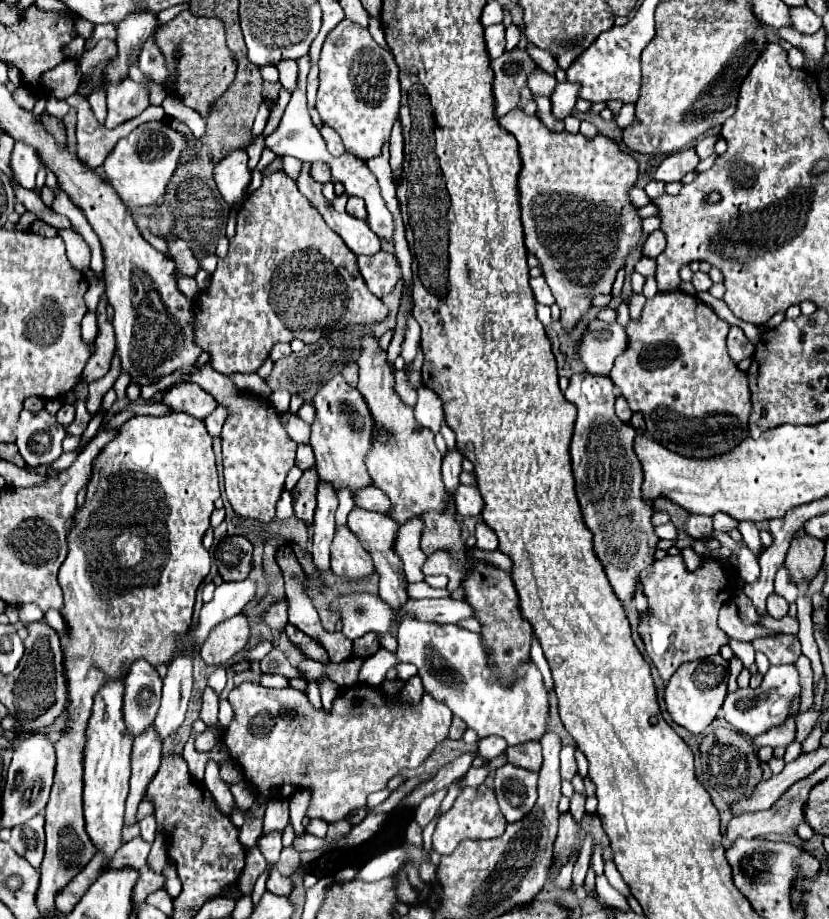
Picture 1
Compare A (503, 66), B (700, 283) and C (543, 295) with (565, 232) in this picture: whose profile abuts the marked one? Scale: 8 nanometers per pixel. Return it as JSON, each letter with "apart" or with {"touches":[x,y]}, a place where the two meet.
{"A":{"touches":[508,112]},"B":"apart","C":{"touches":[550,288]}}

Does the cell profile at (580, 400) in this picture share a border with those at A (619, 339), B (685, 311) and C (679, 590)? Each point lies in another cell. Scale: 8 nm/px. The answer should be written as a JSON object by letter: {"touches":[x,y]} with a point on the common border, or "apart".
{"A":{"touches":[597,374]},"B":{"touches":[612,383]},"C":{"touches":[645,569]}}

